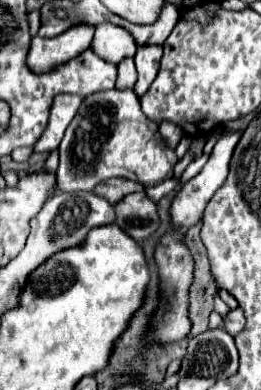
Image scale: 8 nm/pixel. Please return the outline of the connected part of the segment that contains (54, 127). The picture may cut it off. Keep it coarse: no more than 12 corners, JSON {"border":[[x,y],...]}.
{"border":[[59,94],[53,100],[47,130],[33,146],[51,152],[73,120],[82,97]]}

